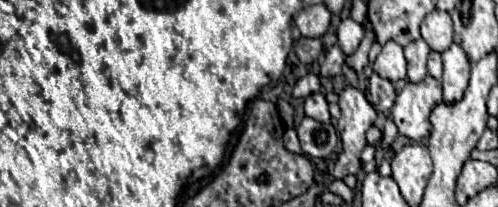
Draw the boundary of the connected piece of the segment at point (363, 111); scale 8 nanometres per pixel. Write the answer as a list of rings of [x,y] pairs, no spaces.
[[[347,86],[339,94],[339,108],[343,112],[338,120],[337,130],[343,152],[338,155],[330,174],[334,178],[345,178],[347,174],[357,174],[361,170],[361,150],[367,146],[367,130],[375,122],[375,108],[367,102],[365,94],[353,86]]]

